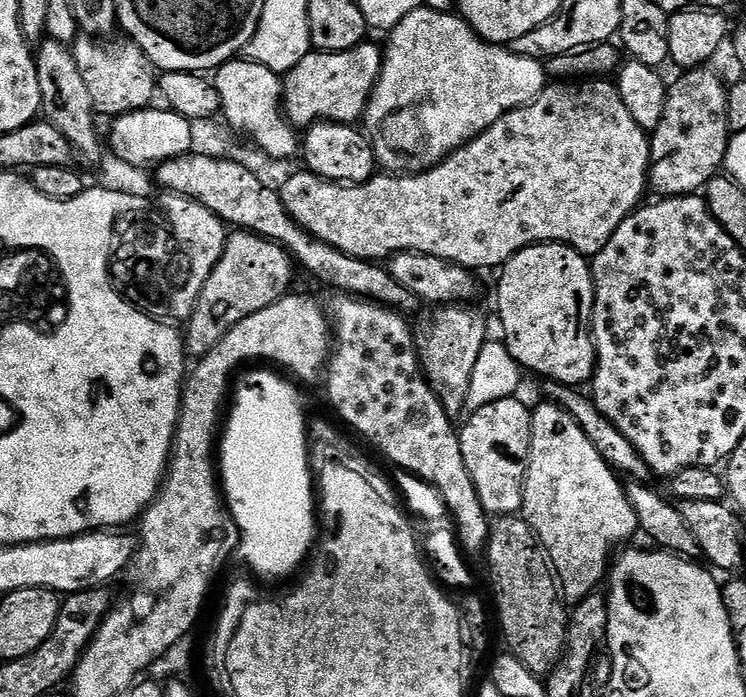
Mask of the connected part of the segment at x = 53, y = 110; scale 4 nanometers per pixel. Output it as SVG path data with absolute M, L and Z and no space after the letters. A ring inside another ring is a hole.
M45 38L39 41L34 55L38 70L40 111L43 119L59 130L59 133L66 138L68 147L73 153L78 152L81 158L90 164L100 163L102 144L96 128L97 108L90 98L85 79L78 70L71 47L57 40Z

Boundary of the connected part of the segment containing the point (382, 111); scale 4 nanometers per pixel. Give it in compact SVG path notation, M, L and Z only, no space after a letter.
M419 7L387 37L384 64L368 99L362 128L372 146L377 165L388 174L411 174L433 168L449 152L457 152L494 126L508 112L531 104L546 87L546 68L539 60L520 56L511 47L488 44L459 15Z

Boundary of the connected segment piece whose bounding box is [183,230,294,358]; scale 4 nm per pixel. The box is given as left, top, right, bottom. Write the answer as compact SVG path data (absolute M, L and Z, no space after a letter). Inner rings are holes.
M251 230L233 231L224 243L210 278L206 278L206 286L202 286L199 298L191 305L192 321L188 324L188 332L186 328L183 333L187 355L204 356L231 328L238 326L242 318L258 314L258 310L289 295L292 268L292 257L274 241L265 240Z

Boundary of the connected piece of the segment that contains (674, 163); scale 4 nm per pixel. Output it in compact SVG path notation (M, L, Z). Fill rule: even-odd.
M701 66L698 68L687 69L676 81L671 81L668 88L668 97L666 98L666 110L662 110L662 122L658 122L656 131L651 133L651 163L648 166L648 180L647 187L660 198L667 198L670 196L691 196L699 193L705 186L707 186L714 177L724 168L724 159L728 153L728 142L730 139L730 133L728 130L728 119L726 118L726 102L728 101L728 88L726 84L720 81L720 76L716 72L711 72L711 67Z

